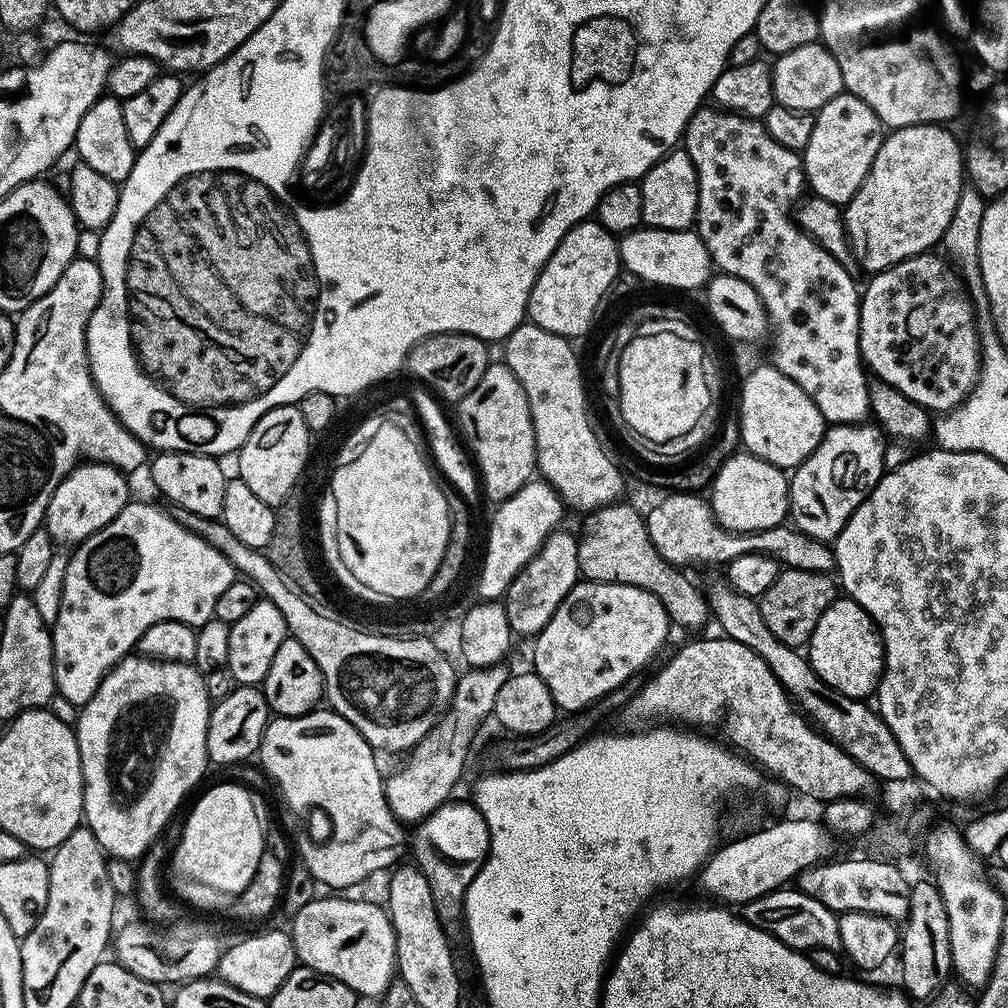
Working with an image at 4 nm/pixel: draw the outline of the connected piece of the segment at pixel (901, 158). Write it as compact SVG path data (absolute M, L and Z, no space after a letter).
M915 124L914 126L906 126L905 128L891 129L885 135L882 146L878 150L878 154L874 158L874 166L870 166L870 174L866 174L866 178L862 182L862 186L858 190L858 194L854 194L854 198L850 198L850 202L843 205L844 225L848 231L848 240L852 243L852 252L856 255L859 267L865 268L868 274L877 272L885 272L890 266L894 266L903 260L909 260L911 256L919 256L927 253L929 250L941 243L944 239L944 231L946 226L950 226L950 217L954 215L954 206L958 206L958 194L966 185L966 171L964 168L964 152L962 144L956 141L956 136L952 132L947 132L947 127L938 124Z

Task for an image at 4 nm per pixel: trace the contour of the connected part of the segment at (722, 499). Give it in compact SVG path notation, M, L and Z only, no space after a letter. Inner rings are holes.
M731 456L712 480L710 503L716 521L731 532L757 532L785 523L790 512L788 481L789 477L781 469L757 456Z

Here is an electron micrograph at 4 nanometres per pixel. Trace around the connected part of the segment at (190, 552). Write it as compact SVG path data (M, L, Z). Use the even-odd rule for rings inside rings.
M129 502L102 530L75 545L72 557L64 568L64 581L60 584L60 609L56 624L51 625L52 665L59 699L68 704L83 706L90 702L103 678L117 663L139 645L142 634L154 622L182 622L201 628L216 614L216 603L222 590L238 578L231 562L214 546L186 530L167 511L152 504Z

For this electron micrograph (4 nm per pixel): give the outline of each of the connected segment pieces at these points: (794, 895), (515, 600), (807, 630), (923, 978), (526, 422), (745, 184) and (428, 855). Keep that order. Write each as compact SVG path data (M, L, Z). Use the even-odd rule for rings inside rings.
M785 886L770 894L762 894L762 898L754 898L742 905L742 919L750 926L778 938L786 946L796 952L809 953L816 948L840 952L840 935L838 934L839 915L832 912L818 898L810 898L810 894L802 894L795 886Z
M557 530L550 533L546 542L542 542L542 546L534 554L534 558L530 558L528 565L512 579L503 597L506 622L510 622L517 637L539 636L546 622L554 618L554 610L558 610L562 598L566 598L566 594L570 594L572 587L581 579L577 537L564 531Z
M784 568L770 582L770 586L758 597L760 613L766 621L766 630L778 638L786 646L800 650L814 634L814 626L818 626L818 618L826 614L826 610L838 598L838 584L827 572L814 570L798 570Z
M925 878L910 888L910 910L902 924L902 939L898 944L900 980L903 991L913 1001L927 1001L944 987L952 972L952 951L946 910L942 906L940 891L931 879Z
M489 363L488 368L482 374L482 378L478 382L478 386L474 386L474 390L470 390L470 394L466 394L463 398L458 402L458 408L460 408L460 428L459 431L462 433L464 431L464 436L468 439L467 447L470 449L472 447L471 455L474 457L475 467L478 469L479 479L482 481L482 492L485 497L489 496L493 502L499 502L505 500L506 498L510 498L514 493L517 492L523 486L523 484L528 483L529 480L533 479L534 473L537 471L536 466L536 435L534 434L534 426L532 425L532 415L530 414L530 406L528 405L528 399L526 398L526 394L522 390L522 386L520 385L519 378L513 374L510 369L508 369L507 364L493 364Z
M702 106L697 112L693 114L690 118L690 122L686 126L684 135L682 137L682 148L690 154L690 158L694 162L696 167L696 173L698 174L698 210L696 211L696 222L694 225L694 231L699 234L702 238L702 242L706 246L706 250L710 254L713 265L721 273L727 274L729 276L737 276L742 278L742 282L750 282L750 286L754 286L754 290L758 294L758 298L764 304L764 309L768 311L768 323L770 325L770 341L772 340L772 360L770 360L771 367L778 369L782 374L786 374L786 378L790 378L797 386L806 393L809 398L814 402L814 406L818 406L818 410L822 414L822 418L829 424L858 424L867 421L870 416L870 398L868 397L868 385L870 383L869 377L866 375L866 365L860 358L860 298L861 293L858 291L858 284L856 284L852 279L854 279L853 273L847 272L845 268L841 266L839 262L836 261L830 254L826 254L826 250L822 250L822 246L818 246L818 242L814 242L814 238L810 238L802 229L800 225L796 223L794 219L794 209L797 204L800 203L802 197L806 192L806 181L804 179L804 161L802 159L801 153L795 152L794 150L786 150L786 146L782 146L779 142L774 142L774 138L770 138L770 134L766 129L764 129L763 123L760 120L750 120L746 116L740 116L736 112L726 112L723 108L719 106Z
M449 800L416 827L415 850L421 870L426 873L432 905L448 939L456 942L466 932L464 922L465 892L478 874L489 852L489 827L475 803Z

